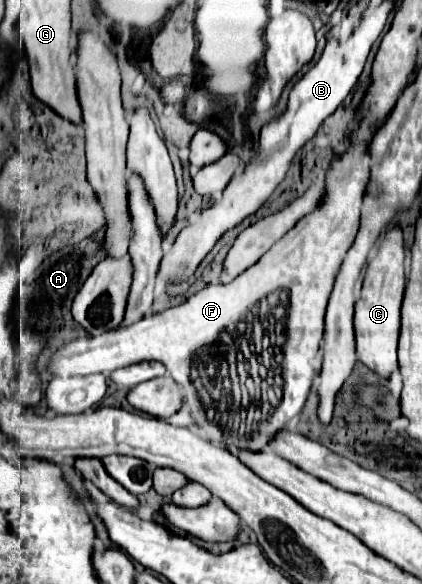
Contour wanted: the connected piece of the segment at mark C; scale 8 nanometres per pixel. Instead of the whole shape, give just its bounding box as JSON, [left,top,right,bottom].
[355,227,405,379]

